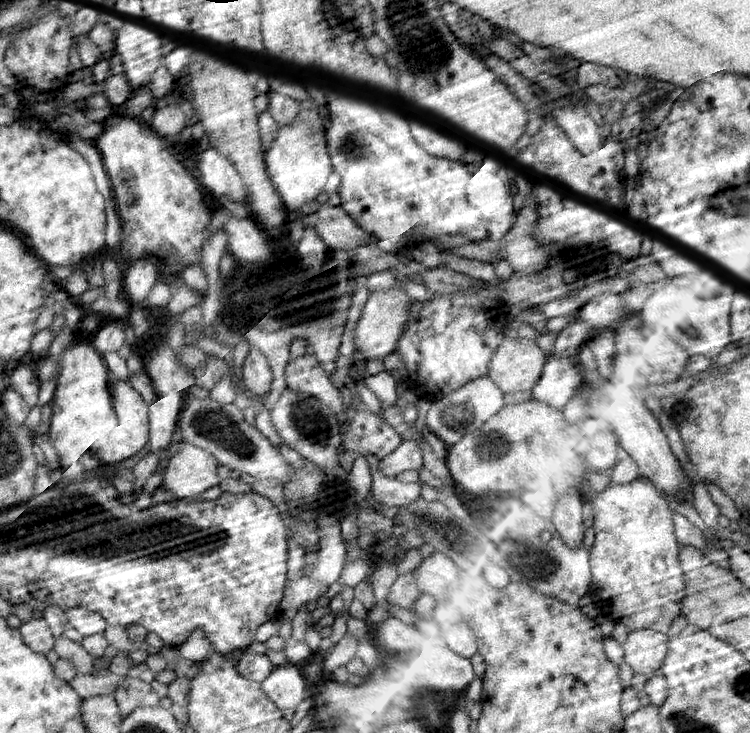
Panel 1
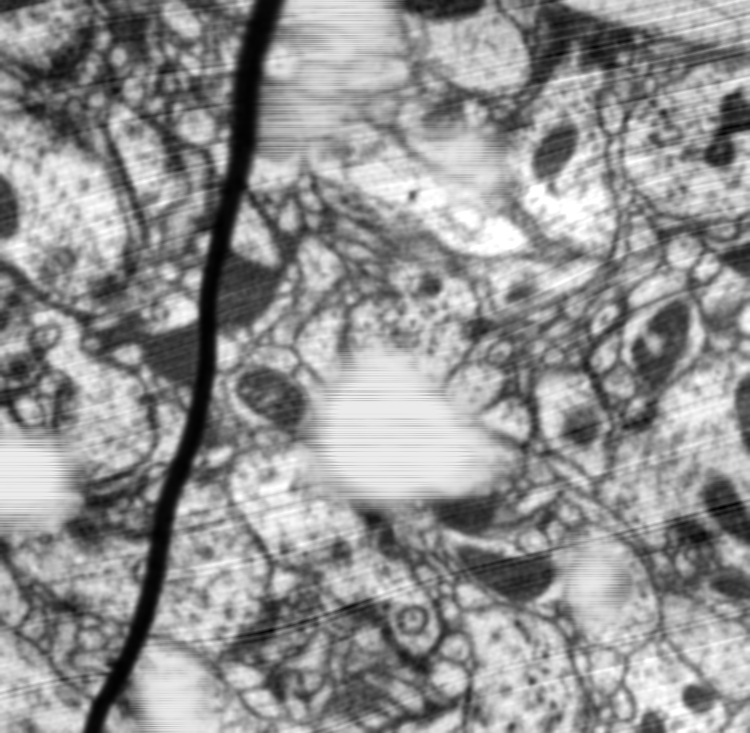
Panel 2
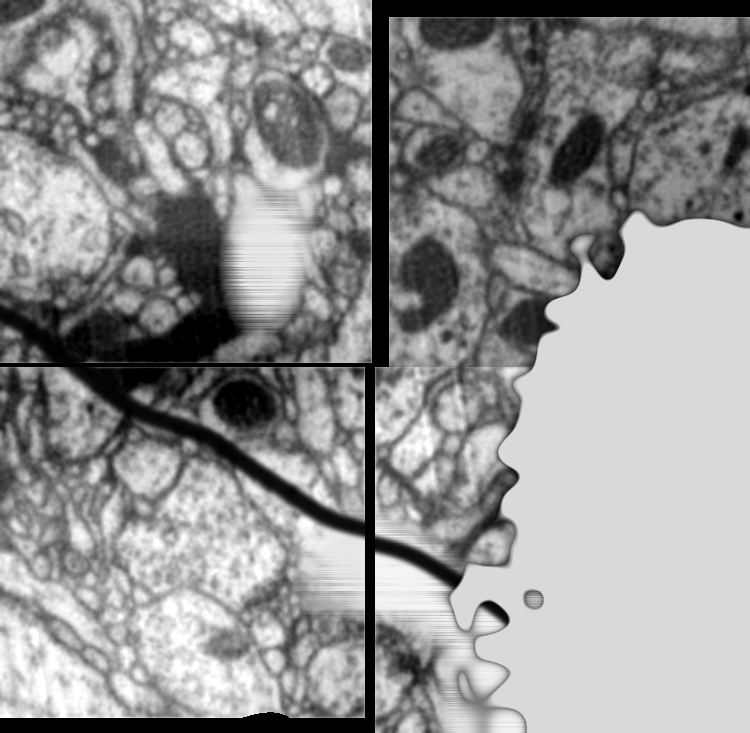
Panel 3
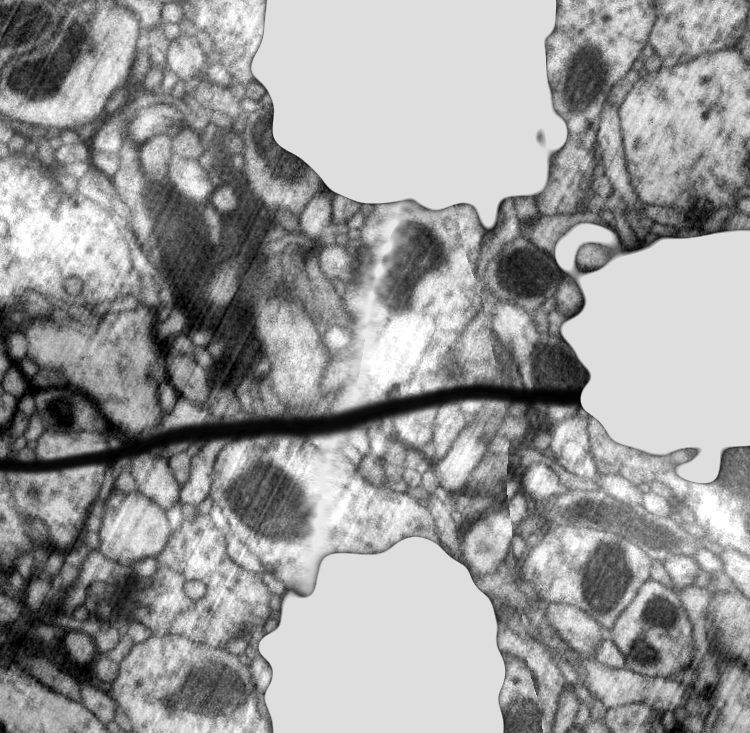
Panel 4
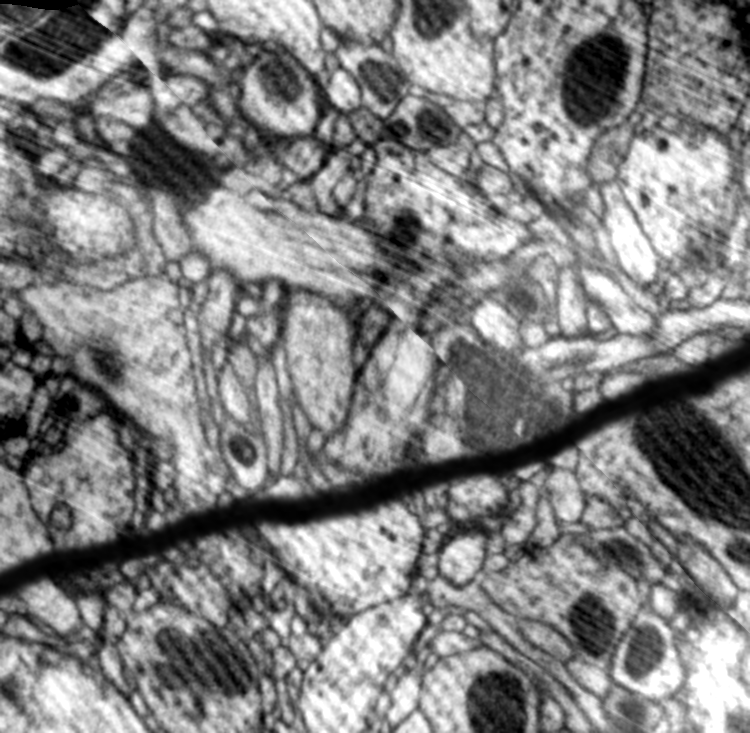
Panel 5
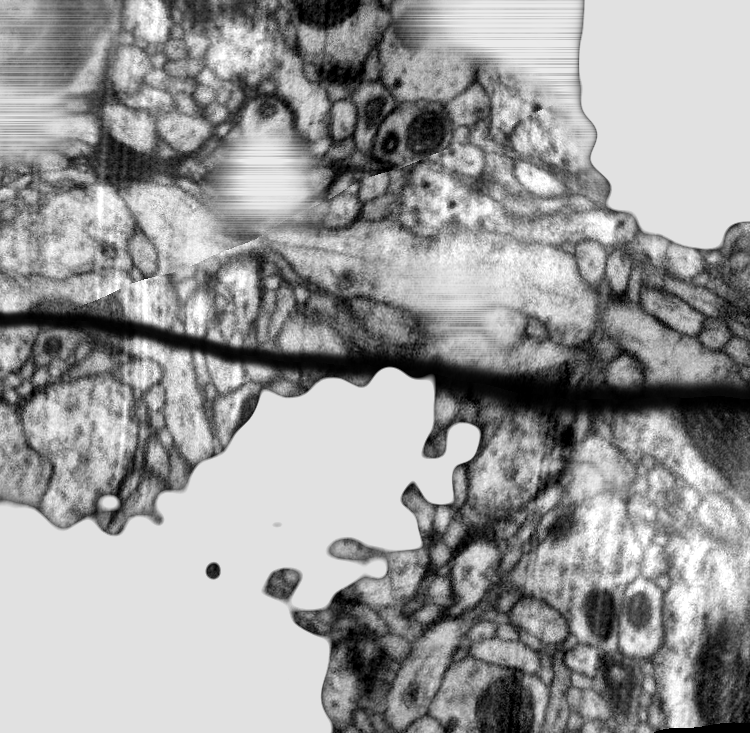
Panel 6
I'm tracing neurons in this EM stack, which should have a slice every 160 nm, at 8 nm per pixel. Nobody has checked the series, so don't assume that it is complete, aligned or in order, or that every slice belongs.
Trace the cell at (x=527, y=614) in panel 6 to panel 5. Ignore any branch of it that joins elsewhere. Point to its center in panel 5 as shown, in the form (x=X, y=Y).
(x=553, y=643)

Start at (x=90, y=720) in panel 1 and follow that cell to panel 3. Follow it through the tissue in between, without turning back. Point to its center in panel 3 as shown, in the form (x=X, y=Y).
(x=136, y=697)

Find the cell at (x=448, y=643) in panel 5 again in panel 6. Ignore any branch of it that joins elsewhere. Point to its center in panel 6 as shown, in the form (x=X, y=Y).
(x=515, y=655)

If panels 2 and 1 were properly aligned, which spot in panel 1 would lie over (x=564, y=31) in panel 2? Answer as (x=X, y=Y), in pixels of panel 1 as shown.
(x=537, y=74)

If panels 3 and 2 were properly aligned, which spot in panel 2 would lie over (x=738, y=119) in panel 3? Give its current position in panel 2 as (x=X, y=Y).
(x=721, y=98)

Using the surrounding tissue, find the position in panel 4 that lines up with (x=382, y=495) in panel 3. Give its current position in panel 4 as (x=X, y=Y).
(x=397, y=457)

